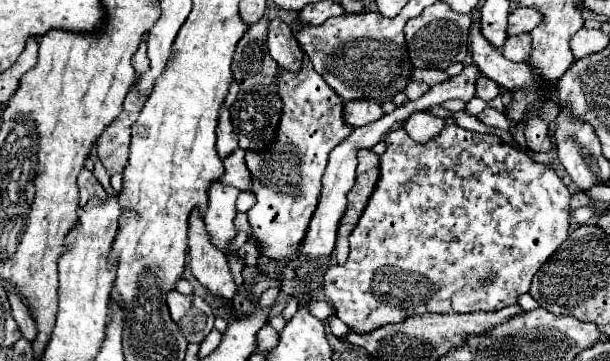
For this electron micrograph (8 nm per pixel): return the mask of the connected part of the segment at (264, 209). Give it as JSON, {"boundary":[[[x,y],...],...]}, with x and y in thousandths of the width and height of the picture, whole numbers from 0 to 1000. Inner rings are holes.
{"boundary":[[[498,155],[492,199],[459,194],[456,244],[462,260],[462,338],[456,382],[436,427],[403,421],[403,460],[413,482],[420,571],[407,582],[407,620],[426,676],[426,709],[452,731],[452,753],[462,759],[466,737],[489,709],[489,687],[502,654],[508,604],[521,571],[528,526],[528,482],[534,471],[538,427],[548,404],[570,382],[574,349],[561,338],[564,283],[541,249],[531,216],[508,183],[508,161]]]}

